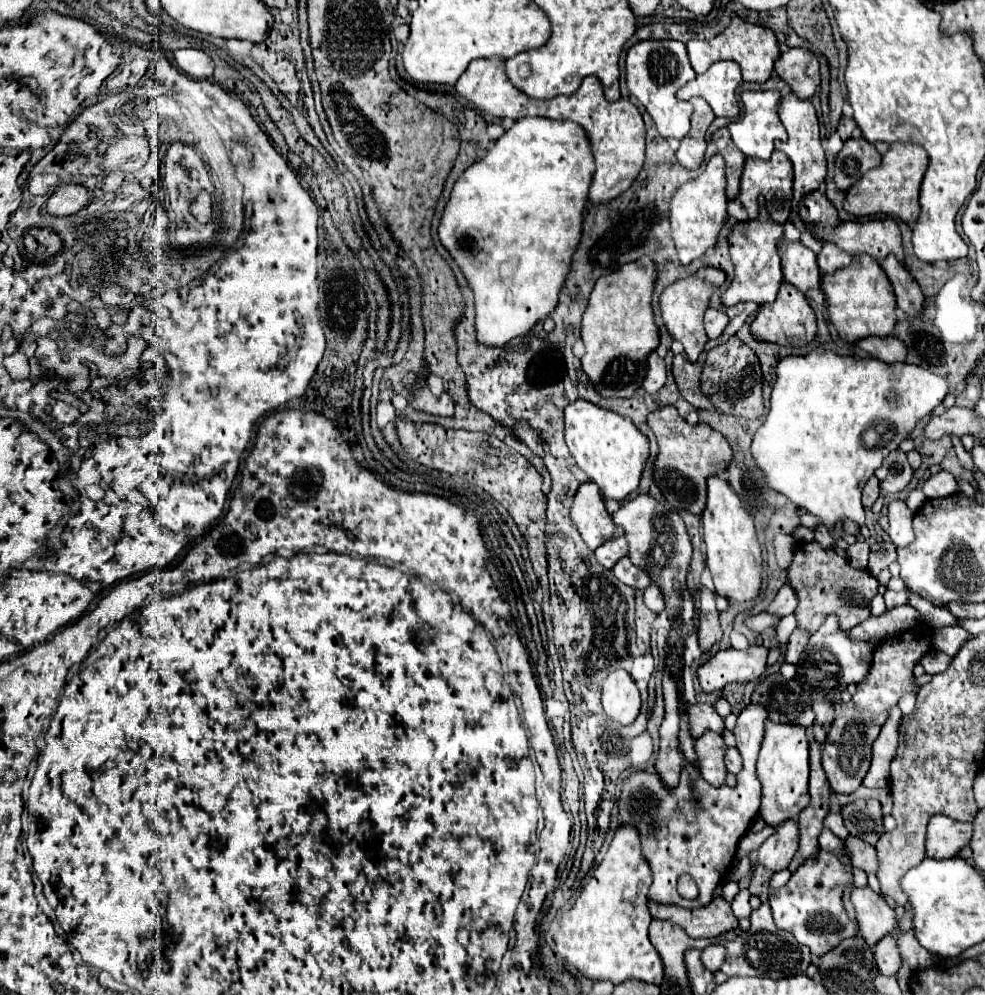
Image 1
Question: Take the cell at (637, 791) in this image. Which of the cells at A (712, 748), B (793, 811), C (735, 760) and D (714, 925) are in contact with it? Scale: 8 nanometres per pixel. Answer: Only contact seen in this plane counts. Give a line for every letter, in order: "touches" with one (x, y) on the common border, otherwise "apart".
A: touches (705, 779)
B: touches (758, 776)
C: touches (741, 758)
D: touches (680, 906)

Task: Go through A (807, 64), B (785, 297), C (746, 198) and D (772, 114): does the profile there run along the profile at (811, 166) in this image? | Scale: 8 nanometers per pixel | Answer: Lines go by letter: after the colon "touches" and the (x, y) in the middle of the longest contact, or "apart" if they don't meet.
A: touches (797, 95)
B: apart
C: touches (792, 173)
D: touches (781, 122)

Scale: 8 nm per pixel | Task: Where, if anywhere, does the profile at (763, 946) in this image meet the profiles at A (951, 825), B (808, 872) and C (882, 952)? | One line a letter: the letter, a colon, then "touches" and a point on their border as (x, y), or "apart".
A: apart
B: touches (786, 930)
C: apart

